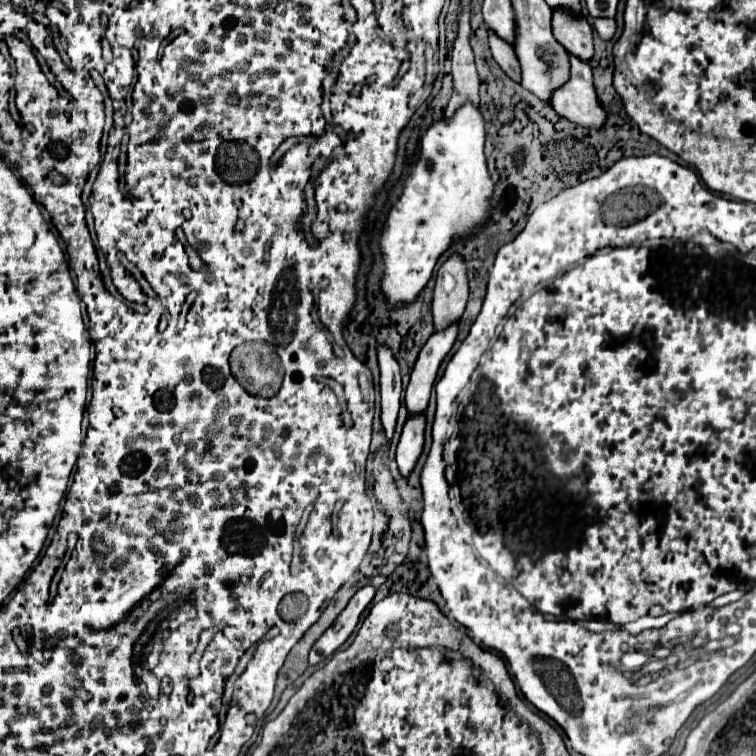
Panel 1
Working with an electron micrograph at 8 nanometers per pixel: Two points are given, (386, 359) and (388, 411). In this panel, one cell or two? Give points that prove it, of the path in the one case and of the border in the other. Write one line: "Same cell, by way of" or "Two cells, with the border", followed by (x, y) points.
Same cell, by way of (390, 396)

